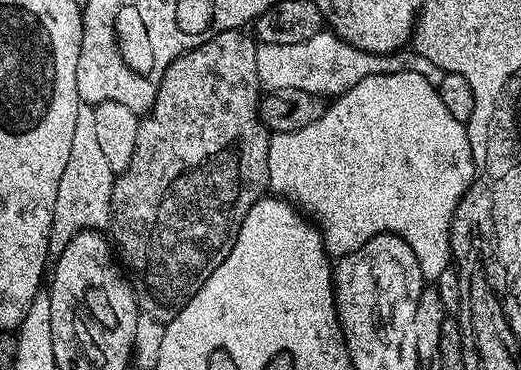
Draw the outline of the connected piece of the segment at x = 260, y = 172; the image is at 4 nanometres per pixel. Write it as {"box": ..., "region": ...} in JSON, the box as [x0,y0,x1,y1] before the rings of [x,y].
{"box":[111,30,271,325],"region":[[[241,30],[232,32],[218,32],[215,38],[203,42],[199,47],[192,48],[183,53],[163,74],[159,90],[155,94],[155,102],[149,107],[149,111],[140,117],[135,138],[135,154],[131,154],[131,162],[119,173],[113,181],[113,193],[111,194],[112,227],[117,227],[117,244],[115,240],[115,252],[127,273],[127,279],[133,286],[133,297],[137,299],[137,307],[142,313],[157,319],[163,325],[169,324],[187,302],[199,290],[201,281],[207,279],[231,254],[231,250],[237,241],[239,226],[243,226],[243,218],[266,195],[269,186],[269,167],[267,166],[267,154],[269,153],[269,137],[271,135],[265,123],[259,115],[259,105],[263,99],[263,85],[257,69],[257,50],[252,35],[244,36]]]}

